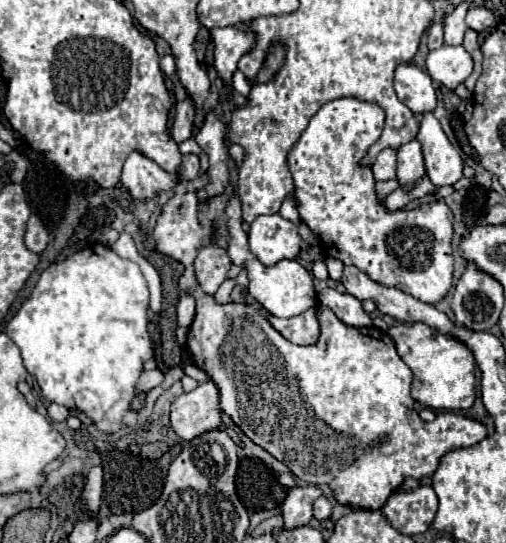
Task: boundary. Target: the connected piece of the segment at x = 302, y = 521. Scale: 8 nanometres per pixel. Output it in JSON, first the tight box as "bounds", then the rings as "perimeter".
{"bounds":[282,485,322,527],"perimeter":[[[298,485],[290,487],[286,493],[286,499],[282,503],[282,515],[284,515],[284,527],[300,527],[308,525],[312,519],[312,503],[318,499],[322,491],[316,485]]]}

